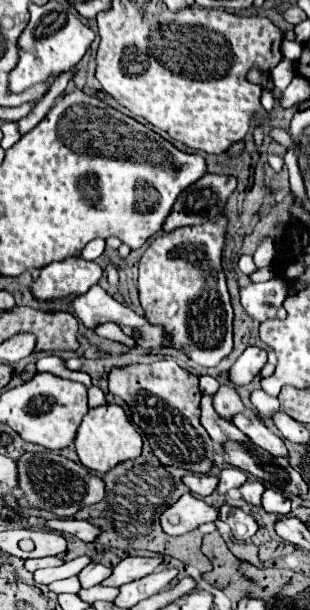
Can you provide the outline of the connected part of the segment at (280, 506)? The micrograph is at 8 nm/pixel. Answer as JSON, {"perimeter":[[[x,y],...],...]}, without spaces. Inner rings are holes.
{"perimeter":[[[273,487],[265,489],[265,493],[261,497],[261,505],[265,511],[277,513],[277,515],[287,515],[291,511],[291,501],[283,493],[275,491]]]}

